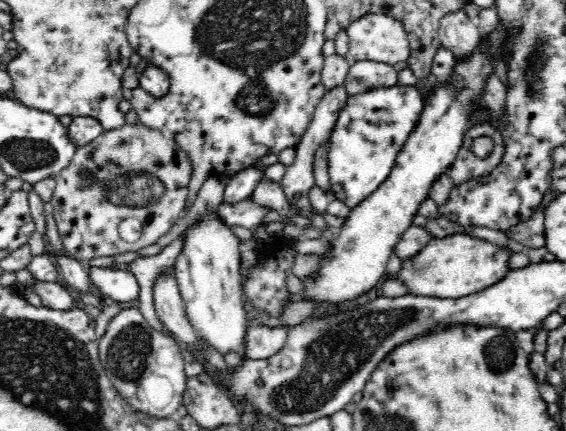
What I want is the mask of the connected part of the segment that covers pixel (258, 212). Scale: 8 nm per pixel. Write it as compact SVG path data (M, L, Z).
M247 198L233 205L220 204L216 211L217 216L224 220L228 226L239 225L256 229L258 223L268 214L270 209L258 206L252 198Z

